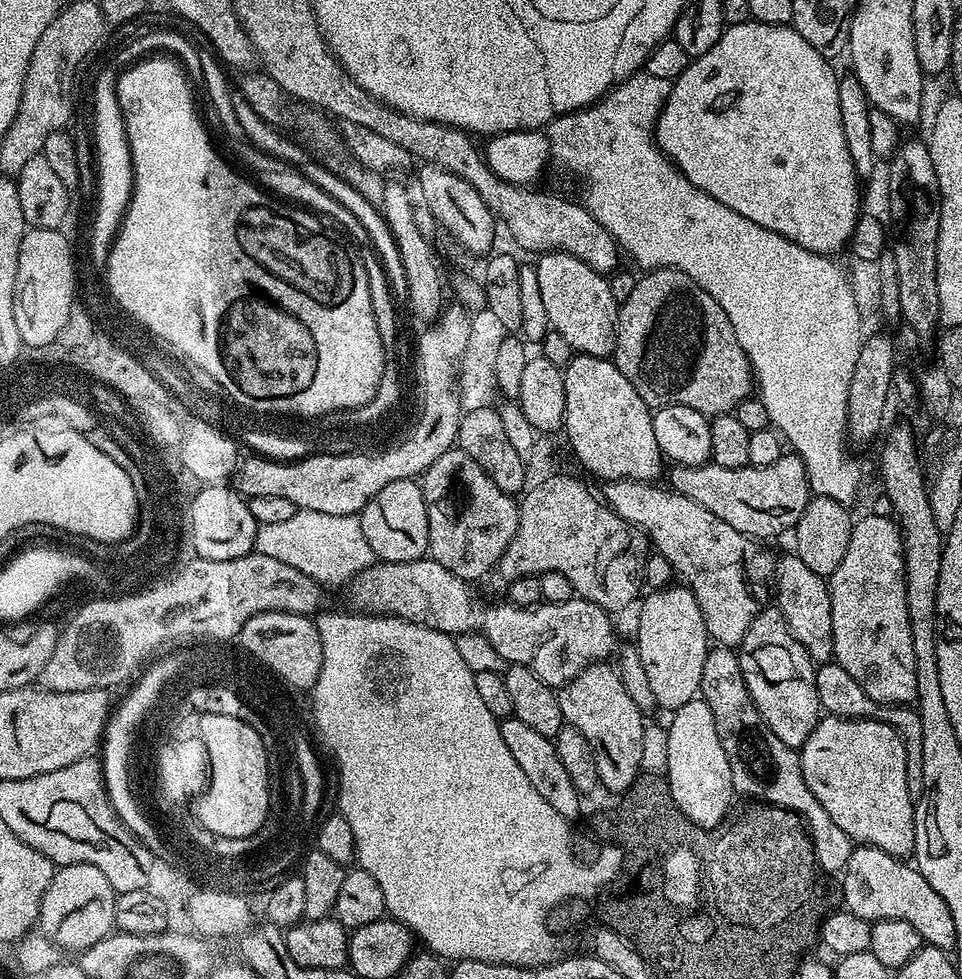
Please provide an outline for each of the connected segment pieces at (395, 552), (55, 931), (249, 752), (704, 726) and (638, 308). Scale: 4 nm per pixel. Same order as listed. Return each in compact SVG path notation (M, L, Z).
M399 480L382 486L374 498L359 513L362 534L370 542L377 561L385 564L414 562L428 552L428 515L423 487L416 480Z
M66 864L52 873L52 881L42 898L38 928L61 949L83 950L94 946L102 937L113 931L116 919L114 906L117 893L110 886L106 874L98 866L89 864Z
M207 713L202 735L209 751L210 779L194 804L197 822L222 838L246 838L260 829L268 812L268 762L258 732L227 714Z
M703 698L686 702L686 706L671 713L672 721L667 721L668 741L666 742L666 779L674 802L698 826L712 828L721 824L729 815L728 803L734 797L730 762L718 738L718 726L714 726L714 714Z
M654 268L645 271L643 275L644 277L641 275L637 279L634 290L631 291L630 296L618 308L616 317L616 350L614 353L618 370L622 370L622 374L626 374L630 386L634 386L634 390L638 390L638 394L642 394L642 402L646 402L648 407L653 410L662 406L677 404L678 406L690 406L690 410L698 410L703 416L709 418L735 413L736 407L753 395L754 373L752 364L746 358L742 346L738 346L738 338L734 334L734 326L730 326L730 318L726 318L722 306L718 306L718 302L714 302L714 298L710 298L710 294L706 294L706 290L702 290L702 286L698 286L690 278L686 278L686 274L682 274L677 268Z

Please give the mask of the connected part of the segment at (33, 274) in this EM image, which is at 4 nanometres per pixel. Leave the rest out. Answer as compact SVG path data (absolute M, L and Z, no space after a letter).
M28 228L22 238L22 246L18 250L18 278L14 286L14 322L18 322L18 334L22 334L22 342L29 349L51 349L56 339L65 335L60 326L68 315L68 303L72 292L72 271L78 264L72 257L72 244L60 230L42 230Z

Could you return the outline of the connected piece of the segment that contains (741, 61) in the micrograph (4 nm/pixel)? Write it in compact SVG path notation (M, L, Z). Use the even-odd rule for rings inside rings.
M747 20L744 24L738 26L727 26L724 32L718 38L718 42L714 42L714 46L710 50L706 50L706 54L695 57L689 63L688 69L681 74L679 78L672 81L672 89L664 103L664 109L660 112L660 117L656 119L656 135L654 137L657 148L679 168L681 174L689 180L694 186L698 186L698 190L706 190L706 194L710 194L710 198L718 198L718 202L722 202L722 206L730 206L730 210L738 210L738 214L742 214L742 218L750 218L750 222L754 222L758 226L762 226L766 230L774 230L774 234L782 234L786 238L790 238L790 242L798 242L798 246L802 246L811 252L817 252L823 256L832 256L836 254L839 248L847 249L849 240L854 234L855 224L858 222L862 207L860 207L860 184L861 181L854 170L854 162L850 160L850 150L846 148L846 134L842 134L842 110L838 110L838 72L832 69L833 65L824 59L822 54L818 54L818 50L814 50L814 46L810 46L810 42L806 42L806 38L802 38L802 34L795 32L793 28L786 24L763 24L757 20Z

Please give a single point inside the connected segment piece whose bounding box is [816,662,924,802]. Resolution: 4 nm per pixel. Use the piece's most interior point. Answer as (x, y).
(838, 694)

